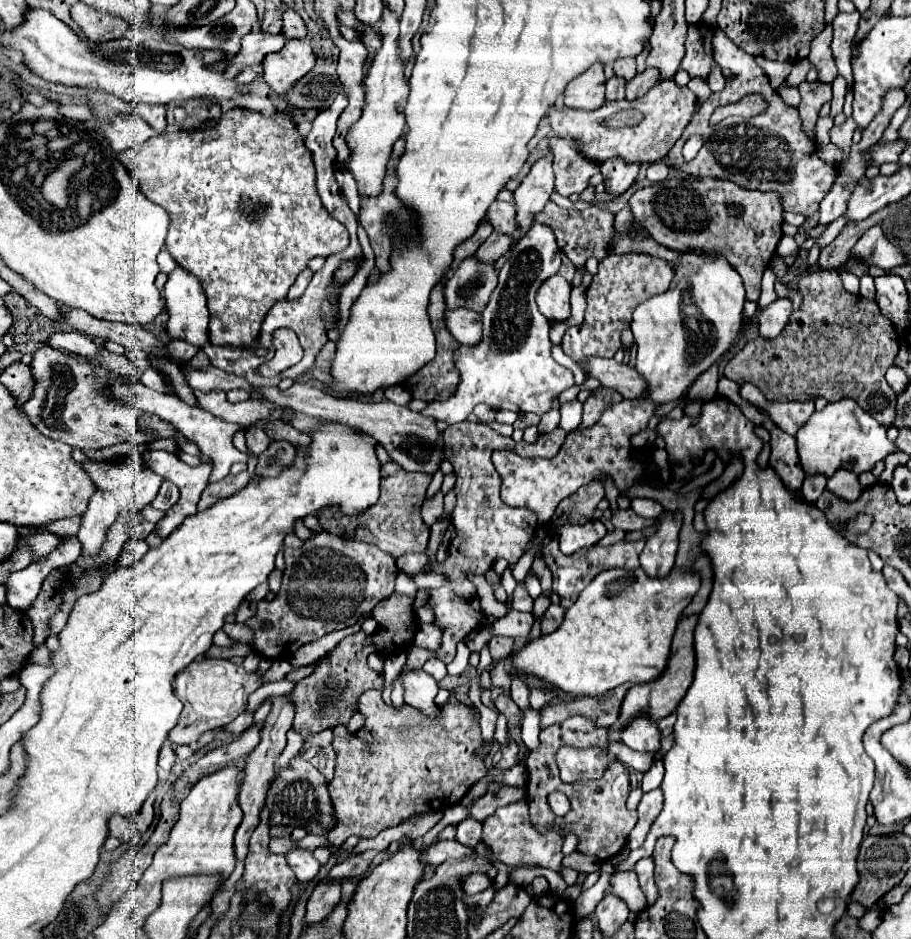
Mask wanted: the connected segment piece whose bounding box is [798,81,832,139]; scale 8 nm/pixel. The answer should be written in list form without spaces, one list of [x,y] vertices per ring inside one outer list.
[[[800,83],[800,95],[802,95],[802,101],[800,101],[800,117],[802,117],[802,123],[804,123],[804,129],[806,133],[814,139],[814,125],[816,125],[816,119],[818,119],[818,111],[820,107],[832,99],[832,87],[830,85],[822,85],[822,83]]]

